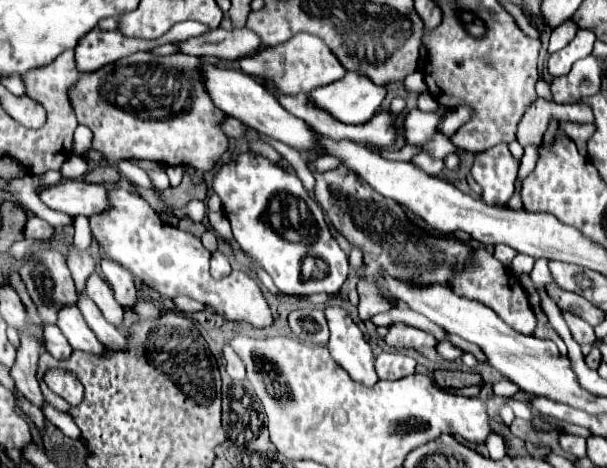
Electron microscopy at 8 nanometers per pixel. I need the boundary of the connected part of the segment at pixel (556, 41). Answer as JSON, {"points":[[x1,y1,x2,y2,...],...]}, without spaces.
{"points":[[568,20,568,22,564,24,564,28,556,28,556,30,552,32,552,38,550,38,550,46,552,46,552,48,548,48,548,52,552,54,552,52,564,48,564,46,574,38,574,34,576,34,576,24,572,24,572,20]]}

